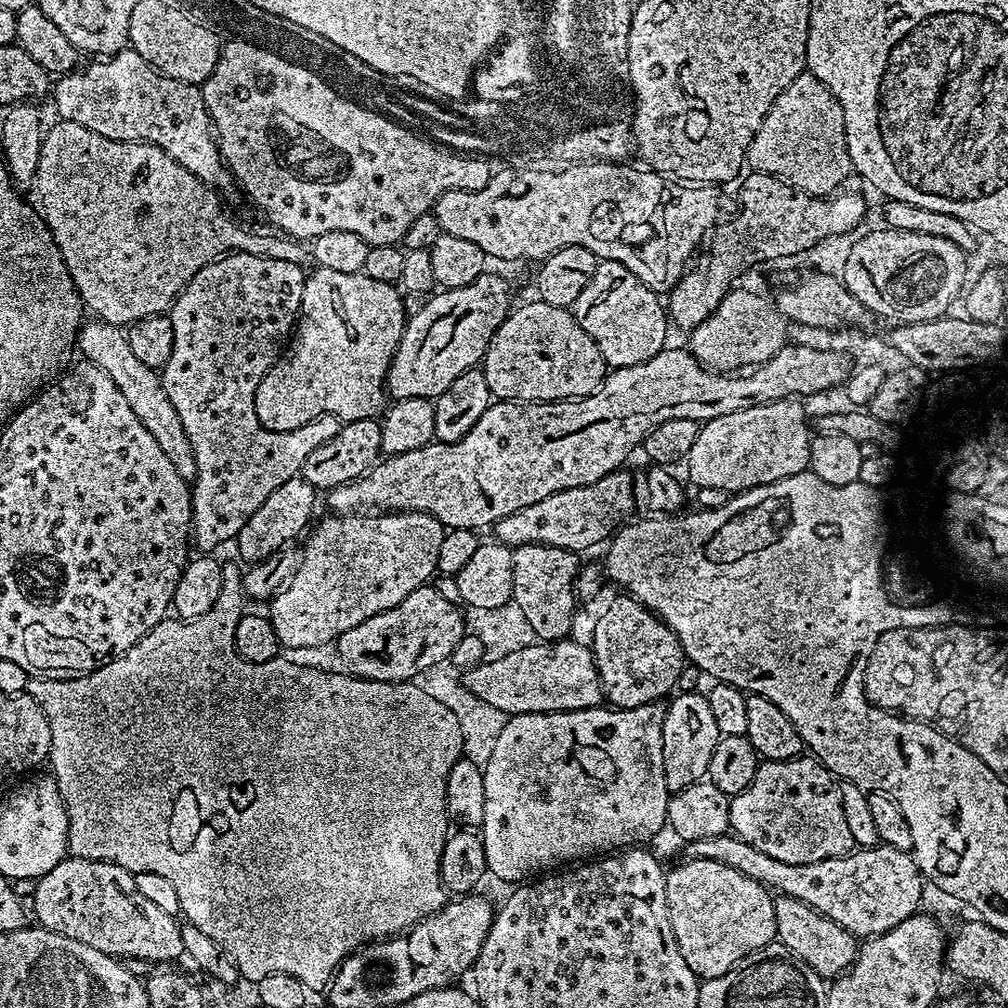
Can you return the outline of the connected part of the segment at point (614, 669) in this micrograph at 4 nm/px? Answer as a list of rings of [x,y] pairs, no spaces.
[[[619,595],[605,606],[604,613],[597,618],[596,625],[592,628],[592,640],[590,639],[603,699],[615,709],[637,708],[643,704],[663,701],[663,696],[667,697],[673,691],[671,688],[679,682],[680,671],[686,668],[684,651],[671,628],[667,628],[649,608],[637,602],[633,596]]]

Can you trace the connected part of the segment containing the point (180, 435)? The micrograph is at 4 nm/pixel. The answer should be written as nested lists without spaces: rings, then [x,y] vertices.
[[[92,318],[89,321],[89,324],[84,322],[79,325],[74,339],[78,348],[80,344],[80,352],[84,355],[81,357],[87,363],[98,366],[106,370],[106,374],[110,374],[110,382],[114,382],[122,398],[130,402],[130,410],[134,410],[138,422],[142,422],[142,426],[146,426],[146,430],[154,434],[154,442],[158,442],[158,446],[162,446],[164,452],[175,453],[175,448],[185,443],[184,431],[176,411],[166,398],[163,386],[160,385],[159,375],[138,362],[138,358],[134,358],[127,335],[117,325],[106,324],[99,318]]]

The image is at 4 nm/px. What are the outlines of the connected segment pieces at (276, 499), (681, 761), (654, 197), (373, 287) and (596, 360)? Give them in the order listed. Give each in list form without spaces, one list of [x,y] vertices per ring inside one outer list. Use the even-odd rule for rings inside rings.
[[[293,478],[282,482],[282,486],[278,486],[271,494],[263,497],[247,513],[246,519],[235,533],[234,543],[236,542],[241,558],[249,560],[247,563],[252,566],[271,561],[273,559],[271,556],[283,544],[290,543],[300,531],[303,533],[309,527],[308,519],[312,516],[312,503],[315,502],[316,496],[317,489],[311,484],[306,483],[303,478]]]
[[[684,692],[681,696],[671,697],[672,705],[667,705],[662,724],[662,742],[660,753],[664,759],[664,783],[672,792],[680,792],[686,786],[703,781],[708,775],[710,754],[714,754],[714,746],[720,740],[718,726],[714,726],[714,714],[710,714],[710,706],[703,695],[695,696],[692,692]]]
[[[589,162],[561,163],[559,166],[540,166],[544,168],[508,168],[505,172],[497,171],[493,175],[492,180],[482,190],[474,190],[473,192],[463,192],[462,190],[444,192],[436,199],[434,215],[441,233],[453,235],[454,238],[465,239],[467,242],[473,243],[474,246],[484,252],[485,257],[492,258],[492,256],[497,256],[500,260],[520,260],[525,256],[528,260],[540,262],[550,253],[558,251],[559,248],[577,244],[586,250],[590,250],[600,260],[622,262],[622,266],[626,266],[639,280],[646,282],[646,286],[650,286],[653,292],[667,294],[679,282],[680,277],[684,275],[689,267],[690,261],[697,255],[698,249],[705,243],[709,233],[713,231],[714,225],[718,220],[718,217],[716,217],[716,204],[712,201],[711,194],[708,193],[711,191],[705,190],[703,187],[685,186],[683,183],[677,182],[667,175],[645,170],[643,167],[640,167],[641,169],[631,168],[628,164],[630,163]]]
[[[317,267],[315,271],[316,273],[313,276],[311,273],[305,279],[304,289],[302,290],[302,302],[300,303],[300,315],[294,325],[294,331],[287,341],[286,347],[281,351],[276,363],[272,365],[272,368],[262,378],[262,382],[256,388],[258,415],[261,421],[267,422],[266,426],[272,432],[293,432],[299,428],[306,427],[309,422],[315,421],[317,418],[332,418],[328,416],[337,416],[340,422],[367,420],[375,417],[377,415],[375,413],[376,407],[380,404],[380,392],[382,396],[386,388],[388,367],[392,364],[392,356],[396,353],[396,348],[399,346],[400,339],[404,333],[406,311],[404,312],[404,304],[400,301],[401,293],[391,283],[371,280],[370,277],[360,272],[342,274],[341,272],[321,267]],[[272,404],[276,404],[276,420],[268,421],[272,416]]]
[[[536,298],[517,312],[509,311],[500,323],[484,352],[482,373],[496,400],[547,402],[592,395],[604,382],[606,365],[598,346],[569,309],[543,304]]]

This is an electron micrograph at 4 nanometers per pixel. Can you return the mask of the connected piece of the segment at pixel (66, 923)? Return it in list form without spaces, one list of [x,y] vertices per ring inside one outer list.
[[[65,855],[38,877],[34,887],[32,908],[41,928],[82,942],[107,956],[147,960],[152,966],[164,966],[167,960],[185,955],[177,917],[158,910],[138,890],[135,875],[109,860]]]

